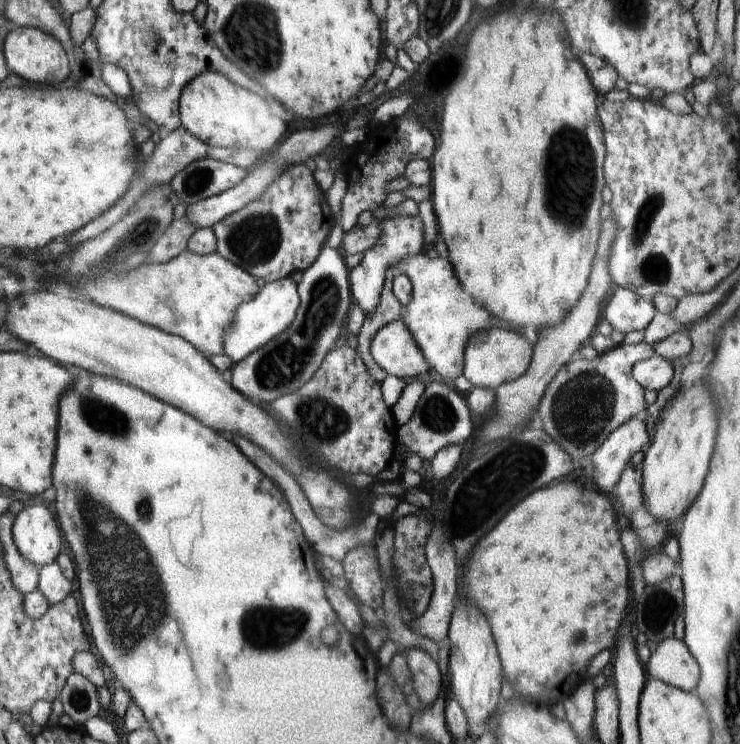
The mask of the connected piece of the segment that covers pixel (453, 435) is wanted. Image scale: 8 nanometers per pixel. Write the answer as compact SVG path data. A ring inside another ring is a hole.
M432 381L426 384L410 420L399 427L398 444L404 444L405 448L410 448L413 454L418 454L423 460L431 460L438 450L449 445L464 446L472 436L472 428L474 426L466 399L450 390L445 382Z

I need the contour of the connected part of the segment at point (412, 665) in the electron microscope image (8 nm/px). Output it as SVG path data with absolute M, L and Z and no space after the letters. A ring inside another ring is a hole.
M409 649L407 665L410 670L410 692L432 706L442 688L442 676L438 669L437 660L422 649Z

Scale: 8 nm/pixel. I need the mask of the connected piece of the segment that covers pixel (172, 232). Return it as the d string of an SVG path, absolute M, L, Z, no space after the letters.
M187 214L180 219L174 219L167 232L155 242L147 253L145 262L148 265L167 263L187 250L187 242L196 230L195 226L187 219Z

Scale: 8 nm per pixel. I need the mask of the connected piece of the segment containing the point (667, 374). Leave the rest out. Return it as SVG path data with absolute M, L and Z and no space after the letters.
M653 353L632 367L632 376L644 390L658 392L670 384L674 373L670 361Z

